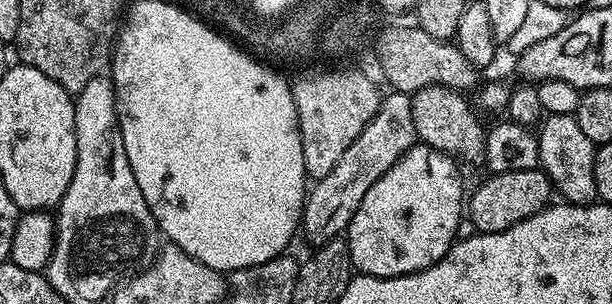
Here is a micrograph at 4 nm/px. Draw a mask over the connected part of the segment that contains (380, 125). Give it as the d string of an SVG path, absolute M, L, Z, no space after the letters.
M391 92L388 95L388 98L386 95L380 101L379 110L375 113L371 123L361 132L361 136L357 136L357 140L353 140L353 144L349 144L349 148L345 148L341 160L337 160L337 165L333 167L333 172L329 172L329 176L318 179L310 187L303 203L301 234L304 234L312 242L312 247L324 246L326 242L340 237L353 220L357 208L361 208L361 200L365 200L365 192L369 192L369 188L373 188L373 184L377 184L377 180L381 180L381 176L385 176L385 172L389 172L389 168L393 168L393 164L397 164L397 160L401 156L405 156L405 152L409 152L411 146L416 145L417 139L410 97L398 92Z

